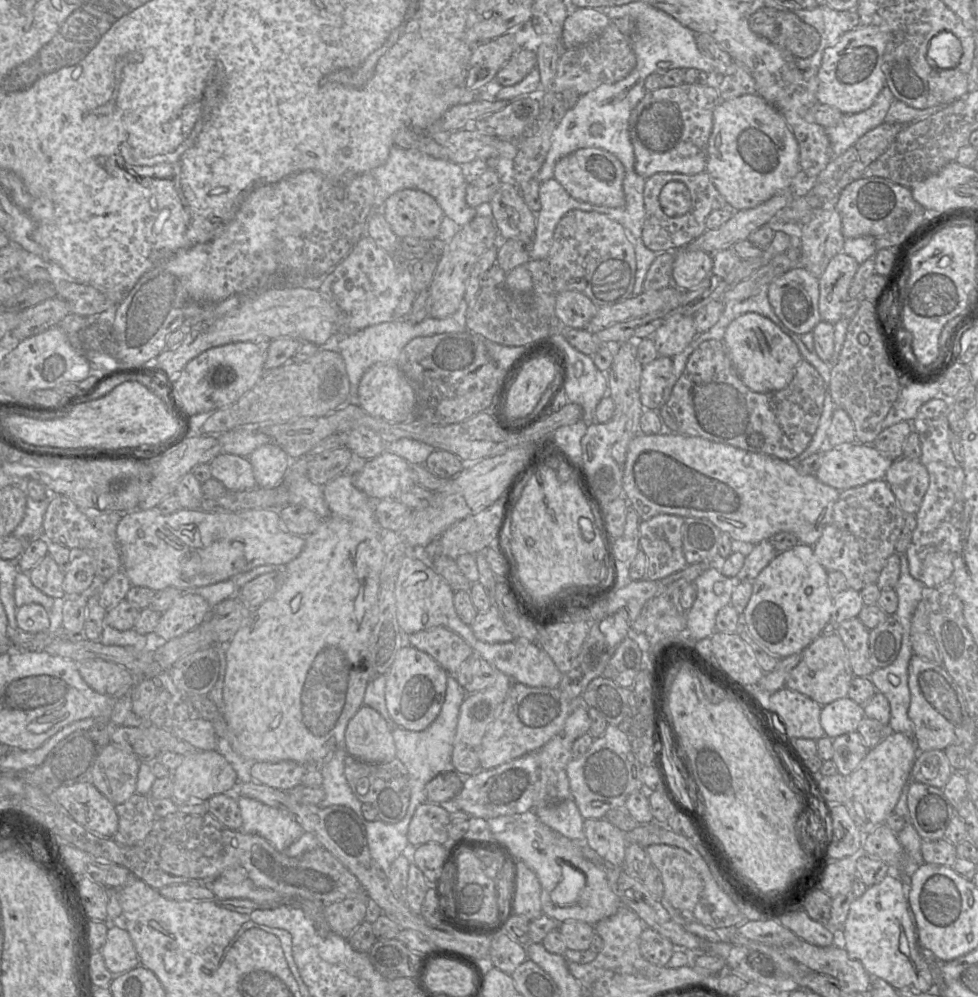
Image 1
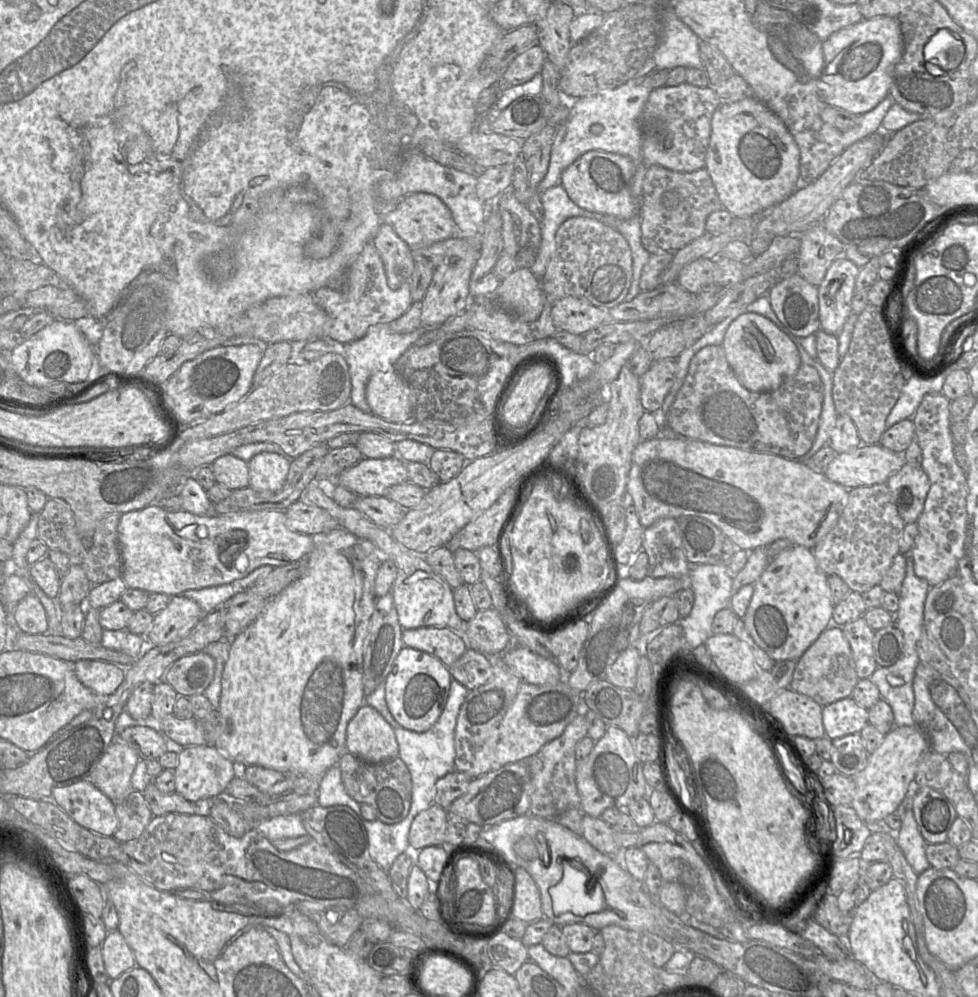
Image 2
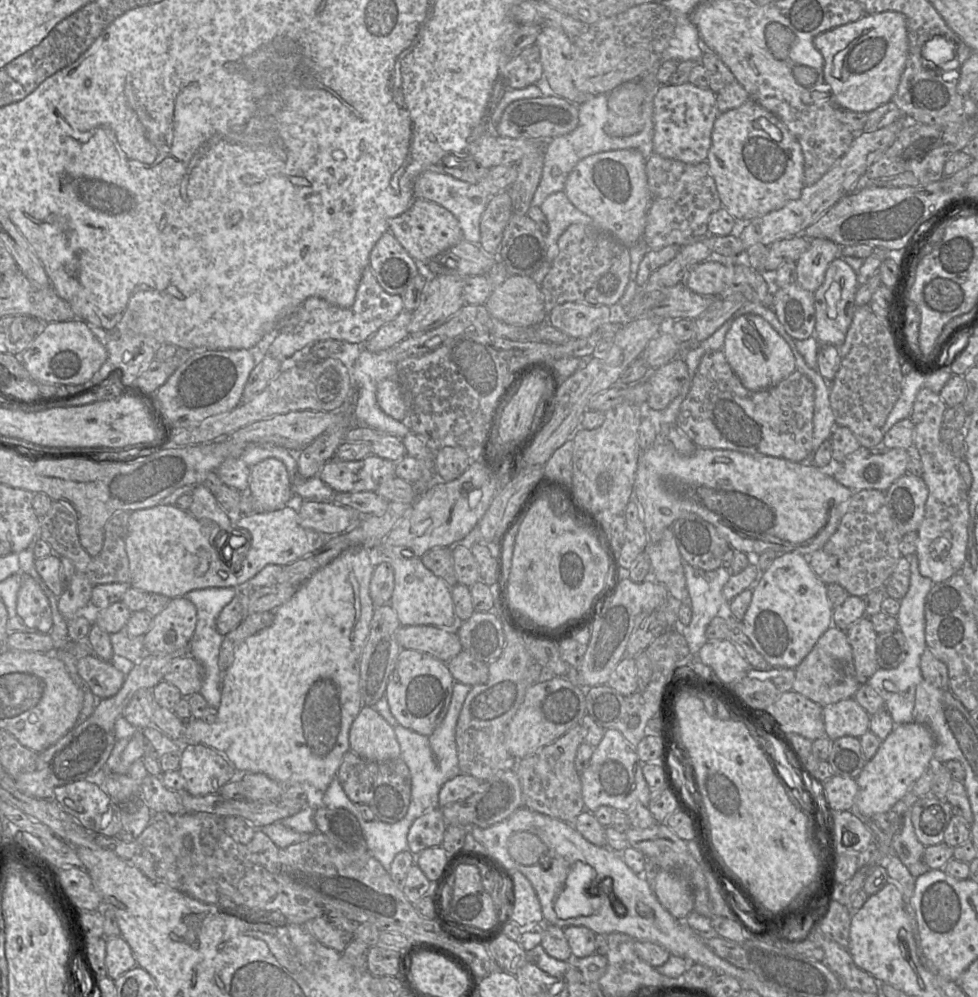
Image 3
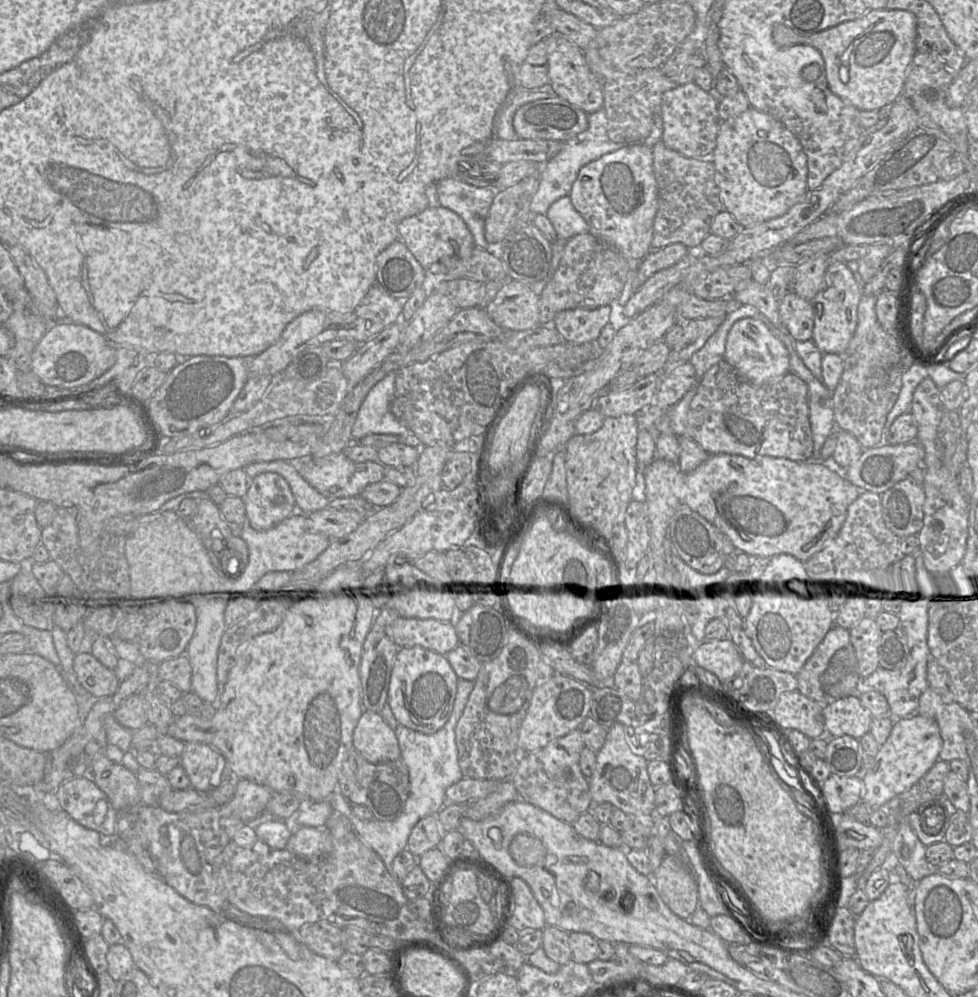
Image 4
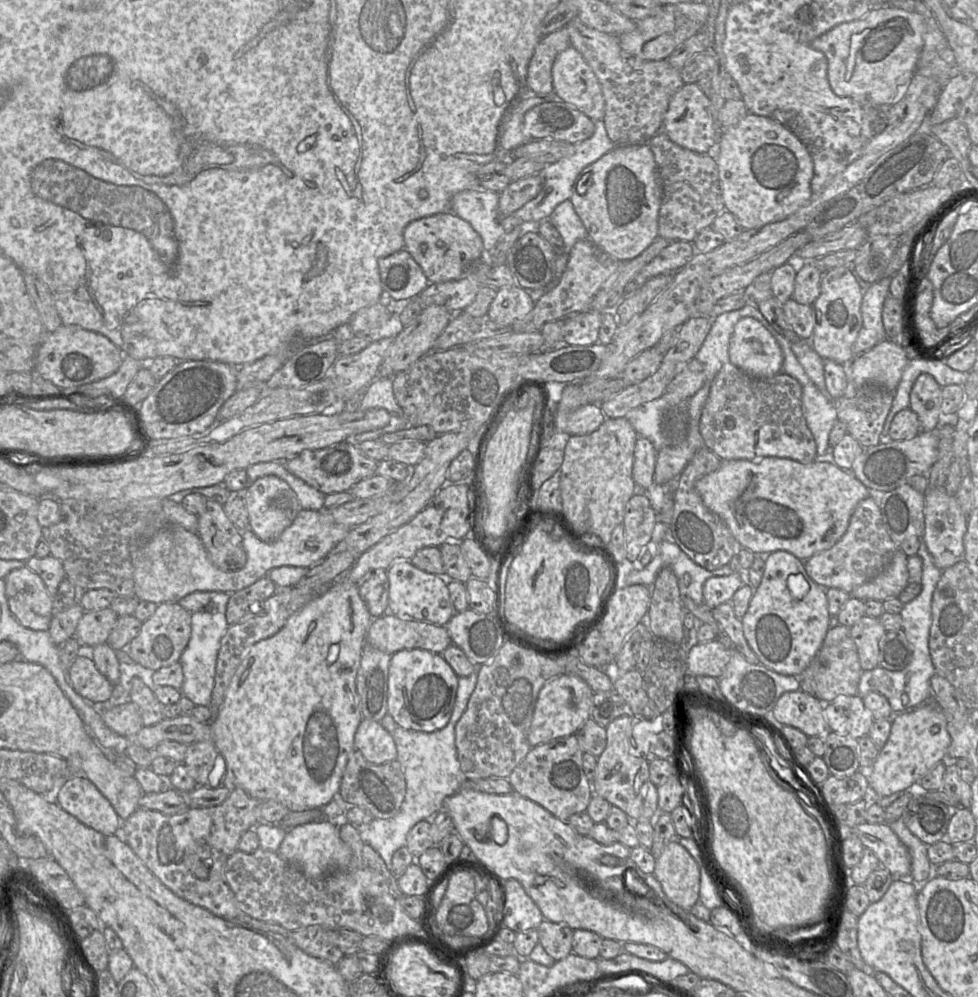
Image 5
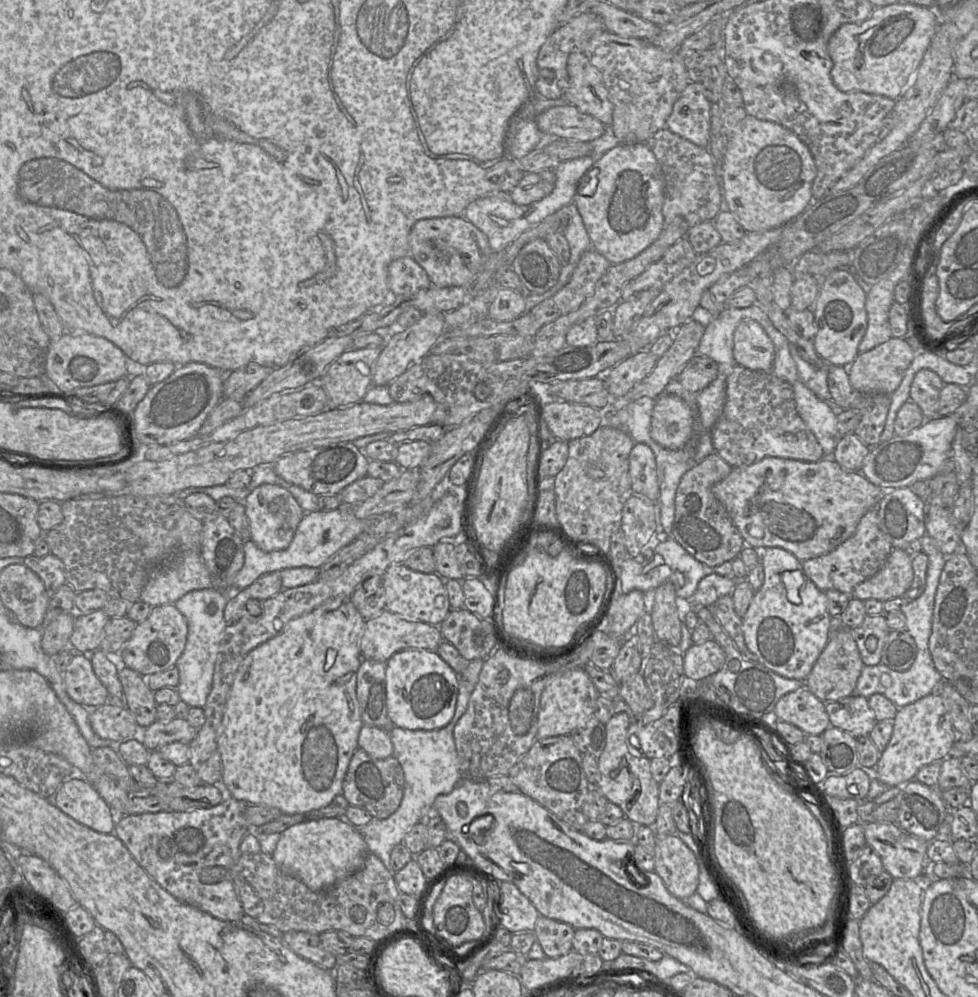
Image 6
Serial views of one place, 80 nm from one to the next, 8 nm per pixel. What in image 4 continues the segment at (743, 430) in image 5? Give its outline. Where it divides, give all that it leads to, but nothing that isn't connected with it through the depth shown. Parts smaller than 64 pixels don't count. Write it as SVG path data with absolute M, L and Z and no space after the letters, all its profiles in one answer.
M723 359L707 370L700 381L689 406L685 436L694 440L710 455L732 454L749 459L770 456L797 462L810 461L813 437L809 421L808 386L790 372L770 384L754 385L742 378Z

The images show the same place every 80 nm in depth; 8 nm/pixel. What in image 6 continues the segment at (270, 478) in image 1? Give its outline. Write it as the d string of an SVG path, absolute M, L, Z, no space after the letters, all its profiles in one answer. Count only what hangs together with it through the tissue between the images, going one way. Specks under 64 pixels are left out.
M262 484L256 487L243 500L243 505L249 521L250 539L266 552L286 549L306 514L287 489L275 484Z

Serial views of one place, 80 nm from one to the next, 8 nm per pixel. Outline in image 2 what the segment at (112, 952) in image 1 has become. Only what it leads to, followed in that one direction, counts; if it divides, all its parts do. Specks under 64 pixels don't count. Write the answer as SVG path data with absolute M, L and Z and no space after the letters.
M118 930L108 932L101 949L104 966L111 980L137 966L131 948Z

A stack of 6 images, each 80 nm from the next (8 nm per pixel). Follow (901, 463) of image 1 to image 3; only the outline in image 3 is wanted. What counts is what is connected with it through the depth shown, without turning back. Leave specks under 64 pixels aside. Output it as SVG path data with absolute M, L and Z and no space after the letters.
M905 473L886 491L890 515L904 535L917 531L925 515L928 487L922 477Z

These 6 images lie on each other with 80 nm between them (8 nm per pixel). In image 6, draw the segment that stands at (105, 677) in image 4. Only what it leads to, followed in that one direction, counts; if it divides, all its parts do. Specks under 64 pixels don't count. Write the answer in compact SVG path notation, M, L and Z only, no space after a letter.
M75 653L63 675L69 697L84 708L97 708L110 701L106 687L93 670L91 659Z

